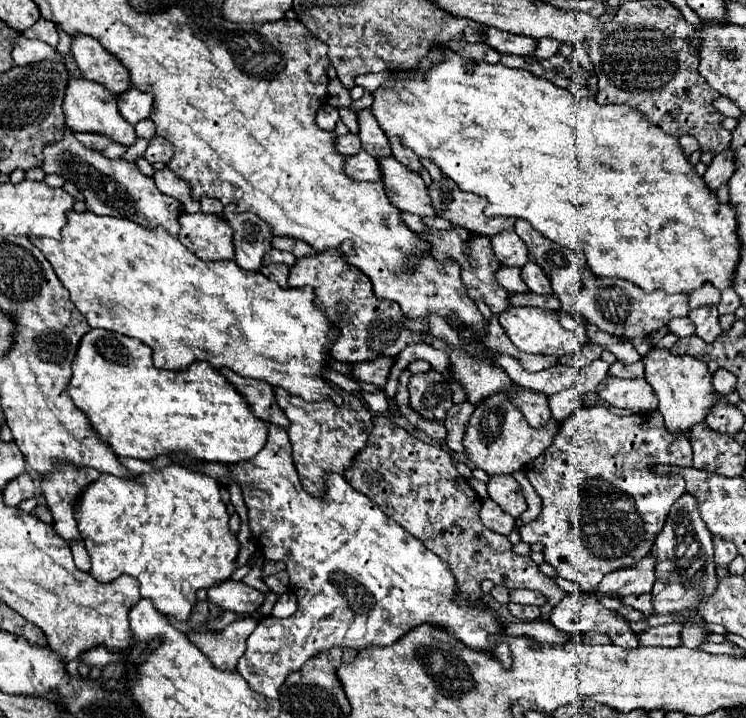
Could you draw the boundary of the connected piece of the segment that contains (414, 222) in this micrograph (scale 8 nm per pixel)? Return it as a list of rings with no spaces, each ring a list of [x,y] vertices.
[[[401,212],[402,218],[404,219],[404,222],[410,229],[415,231],[418,234],[424,234],[428,227],[423,223],[422,219],[418,217],[417,215],[412,215],[408,212]]]

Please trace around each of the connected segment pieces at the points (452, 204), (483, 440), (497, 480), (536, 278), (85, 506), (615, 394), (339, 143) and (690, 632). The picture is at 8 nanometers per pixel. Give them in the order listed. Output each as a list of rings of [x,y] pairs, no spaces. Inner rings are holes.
[[[444,177],[440,183],[434,181],[430,187],[430,197],[436,203],[438,215],[448,219],[454,225],[460,225],[468,231],[492,237],[500,231],[512,231],[516,219],[512,217],[486,217],[484,207],[488,205],[486,197],[466,193],[458,185]]]
[[[492,395],[488,397],[488,401],[484,401],[484,405],[476,407],[476,411],[468,421],[466,435],[464,435],[466,457],[474,467],[486,471],[488,475],[512,475],[524,469],[524,465],[528,465],[536,457],[540,457],[544,449],[552,445],[556,431],[558,431],[556,421],[550,421],[540,431],[532,429],[526,423],[524,415],[516,411],[516,407],[512,407],[508,397]]]
[[[490,477],[488,495],[514,519],[518,519],[528,509],[522,487],[514,477]]]
[[[528,261],[528,263],[522,267],[522,279],[524,279],[524,283],[528,285],[528,289],[534,291],[534,293],[540,293],[540,295],[550,295],[550,293],[552,293],[552,287],[550,287],[548,277],[546,277],[544,271],[542,271],[536,263],[532,263],[532,261]]]
[[[178,463],[130,479],[100,475],[98,481],[90,483],[78,495],[74,505],[78,531],[92,561],[90,575],[102,583],[110,583],[120,575],[138,579],[142,597],[152,599],[160,613],[172,615],[178,621],[186,621],[190,617],[192,605],[196,603],[196,591],[200,587],[208,589],[212,583],[216,585],[230,579],[236,571],[240,545],[236,535],[228,529],[228,513],[226,505],[220,501],[220,485],[208,475],[200,475],[198,471],[186,469]]]
[[[608,377],[598,385],[596,393],[604,401],[608,401],[610,405],[620,407],[620,409],[632,409],[636,413],[656,409],[656,399],[654,399],[652,387],[646,383],[646,379]]]
[[[348,133],[346,137],[338,137],[338,139],[336,139],[336,149],[338,149],[342,155],[352,157],[352,155],[360,153],[362,145],[360,145],[358,135],[350,135],[350,133]]]
[[[688,493],[672,505],[672,513],[668,513],[668,521],[656,537],[656,583],[652,589],[652,605],[654,615],[684,615],[686,621],[682,623],[682,645],[690,649],[698,649],[708,641],[708,627],[706,621],[696,611],[700,601],[706,601],[716,593],[718,577],[714,565],[714,541],[712,533],[708,533],[706,525],[700,521],[696,513],[696,501]]]

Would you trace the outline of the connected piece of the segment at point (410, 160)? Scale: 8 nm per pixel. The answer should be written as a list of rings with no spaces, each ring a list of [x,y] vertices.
[[[390,139],[390,147],[392,147],[392,155],[394,155],[404,167],[408,167],[410,171],[420,173],[420,171],[424,169],[422,163],[420,163],[420,157],[418,157],[416,153],[412,153],[412,149],[404,149],[404,147],[400,145],[400,141],[392,141],[392,139]]]

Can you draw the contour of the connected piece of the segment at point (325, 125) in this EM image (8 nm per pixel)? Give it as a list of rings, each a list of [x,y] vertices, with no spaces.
[[[324,105],[324,107],[320,107],[320,111],[318,111],[318,115],[316,115],[318,125],[326,131],[333,131],[339,118],[338,109],[332,107],[332,105]]]

